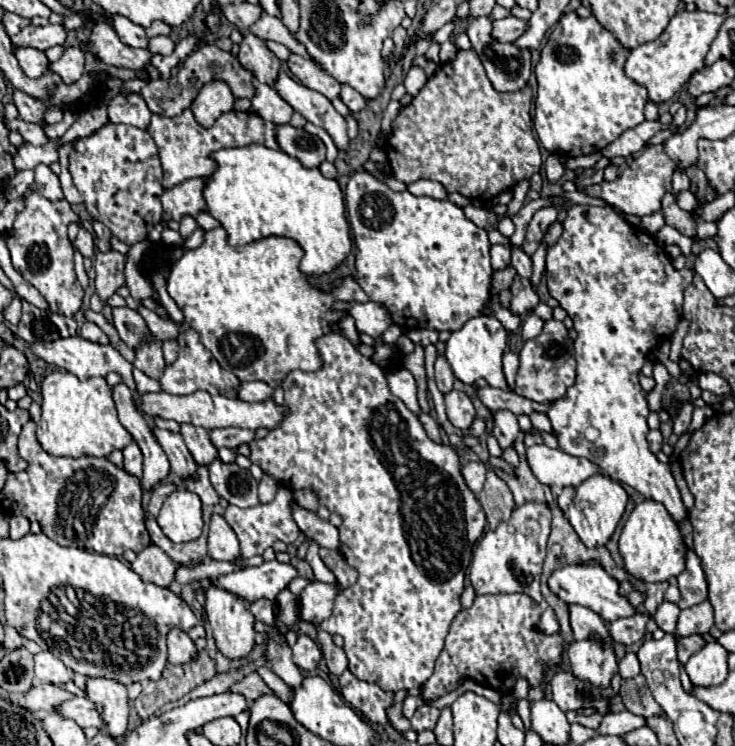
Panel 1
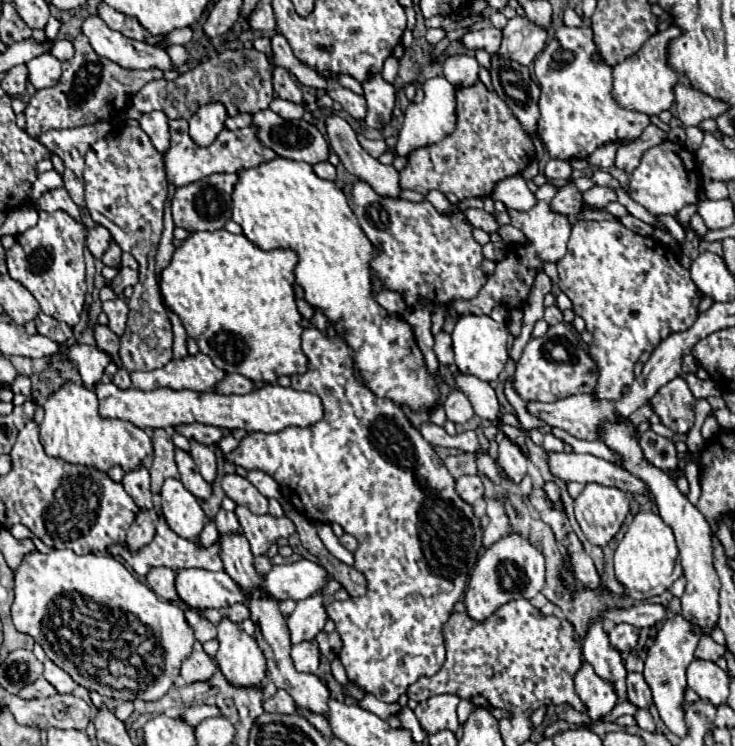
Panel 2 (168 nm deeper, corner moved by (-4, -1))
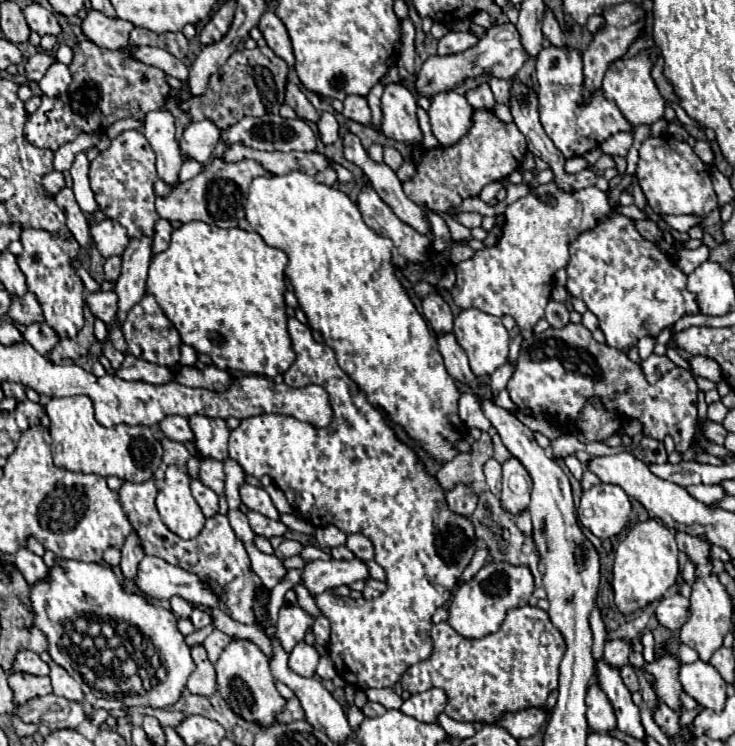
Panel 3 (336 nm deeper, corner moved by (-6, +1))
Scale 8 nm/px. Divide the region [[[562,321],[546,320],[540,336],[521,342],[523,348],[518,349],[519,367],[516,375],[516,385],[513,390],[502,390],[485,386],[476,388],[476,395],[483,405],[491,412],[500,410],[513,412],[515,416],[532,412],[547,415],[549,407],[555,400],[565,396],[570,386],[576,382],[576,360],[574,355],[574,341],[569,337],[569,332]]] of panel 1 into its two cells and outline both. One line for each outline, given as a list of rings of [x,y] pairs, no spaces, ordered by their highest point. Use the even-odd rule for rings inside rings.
[[[546,320],[540,336],[521,342],[523,348],[518,349],[519,367],[516,385],[513,391],[519,396],[540,403],[552,403],[565,396],[570,386],[576,382],[576,360],[574,341],[562,321]]]
[[[485,386],[476,388],[476,395],[481,400],[483,405],[491,412],[500,410],[513,412],[515,416],[525,414],[530,416],[532,412],[540,412],[547,415],[551,403],[540,403],[519,396],[513,390],[502,390],[502,388],[494,388]]]

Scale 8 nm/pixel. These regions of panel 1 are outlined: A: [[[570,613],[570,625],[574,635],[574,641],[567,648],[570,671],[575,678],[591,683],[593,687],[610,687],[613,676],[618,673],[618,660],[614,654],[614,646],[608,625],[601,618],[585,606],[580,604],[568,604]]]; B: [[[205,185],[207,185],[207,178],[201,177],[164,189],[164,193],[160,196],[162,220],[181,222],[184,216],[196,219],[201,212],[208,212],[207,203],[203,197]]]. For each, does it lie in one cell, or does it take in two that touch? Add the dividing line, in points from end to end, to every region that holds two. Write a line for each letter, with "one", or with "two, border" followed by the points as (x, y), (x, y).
A: two, border (574, 641), (591, 638), (610, 644)
B: one

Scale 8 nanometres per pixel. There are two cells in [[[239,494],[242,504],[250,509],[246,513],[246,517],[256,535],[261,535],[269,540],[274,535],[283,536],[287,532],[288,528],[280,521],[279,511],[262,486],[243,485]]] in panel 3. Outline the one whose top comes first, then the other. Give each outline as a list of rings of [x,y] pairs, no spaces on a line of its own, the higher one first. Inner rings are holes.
[[[243,485],[240,488],[239,494],[242,499],[242,504],[245,504],[250,511],[261,513],[261,515],[265,515],[269,519],[280,520],[279,511],[273,505],[274,503],[271,501],[270,495],[267,494],[267,491],[262,486]]]
[[[249,511],[246,513],[247,520],[249,520],[249,526],[253,529],[256,535],[261,535],[269,540],[274,535],[283,536],[287,532],[288,528],[280,520],[269,519],[261,513],[256,511]]]

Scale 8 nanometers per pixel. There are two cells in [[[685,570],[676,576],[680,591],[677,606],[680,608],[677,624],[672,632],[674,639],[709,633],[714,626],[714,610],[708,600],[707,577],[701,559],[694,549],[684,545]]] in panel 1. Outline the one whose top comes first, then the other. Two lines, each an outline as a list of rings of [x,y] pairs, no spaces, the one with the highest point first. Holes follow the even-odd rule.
[[[684,545],[685,549],[685,570],[676,576],[680,591],[680,599],[677,606],[686,610],[696,604],[708,600],[707,577],[701,565],[701,559],[695,553],[694,549]]]
[[[704,600],[686,610],[680,609],[672,636],[674,639],[685,639],[691,635],[707,634],[712,626],[714,626],[714,610],[709,600]]]

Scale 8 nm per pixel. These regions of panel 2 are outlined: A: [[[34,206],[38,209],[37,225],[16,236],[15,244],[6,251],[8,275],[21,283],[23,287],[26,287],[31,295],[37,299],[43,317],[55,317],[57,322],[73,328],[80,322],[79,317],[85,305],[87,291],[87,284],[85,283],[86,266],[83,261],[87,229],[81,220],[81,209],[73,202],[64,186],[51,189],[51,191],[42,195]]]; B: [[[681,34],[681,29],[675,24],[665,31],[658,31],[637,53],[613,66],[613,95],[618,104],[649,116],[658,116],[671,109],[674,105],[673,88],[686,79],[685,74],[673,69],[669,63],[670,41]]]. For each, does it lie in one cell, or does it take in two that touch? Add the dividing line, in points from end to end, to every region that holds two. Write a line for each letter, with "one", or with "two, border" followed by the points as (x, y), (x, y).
A: two, border (38, 210), (46, 210), (48, 212), (58, 209), (64, 210), (74, 218), (80, 219)
B: one

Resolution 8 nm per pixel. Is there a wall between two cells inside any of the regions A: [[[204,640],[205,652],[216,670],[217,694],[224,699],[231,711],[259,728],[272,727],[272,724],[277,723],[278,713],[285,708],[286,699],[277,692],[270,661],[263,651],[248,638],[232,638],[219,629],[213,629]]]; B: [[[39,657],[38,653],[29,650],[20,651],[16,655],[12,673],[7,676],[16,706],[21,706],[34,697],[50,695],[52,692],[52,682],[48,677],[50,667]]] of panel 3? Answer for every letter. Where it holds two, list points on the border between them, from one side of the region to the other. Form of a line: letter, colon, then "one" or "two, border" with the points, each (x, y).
A: two, border (232, 638), (222, 651), (213, 663)
B: two, border (12, 672), (20, 670), (30, 674), (47, 676)

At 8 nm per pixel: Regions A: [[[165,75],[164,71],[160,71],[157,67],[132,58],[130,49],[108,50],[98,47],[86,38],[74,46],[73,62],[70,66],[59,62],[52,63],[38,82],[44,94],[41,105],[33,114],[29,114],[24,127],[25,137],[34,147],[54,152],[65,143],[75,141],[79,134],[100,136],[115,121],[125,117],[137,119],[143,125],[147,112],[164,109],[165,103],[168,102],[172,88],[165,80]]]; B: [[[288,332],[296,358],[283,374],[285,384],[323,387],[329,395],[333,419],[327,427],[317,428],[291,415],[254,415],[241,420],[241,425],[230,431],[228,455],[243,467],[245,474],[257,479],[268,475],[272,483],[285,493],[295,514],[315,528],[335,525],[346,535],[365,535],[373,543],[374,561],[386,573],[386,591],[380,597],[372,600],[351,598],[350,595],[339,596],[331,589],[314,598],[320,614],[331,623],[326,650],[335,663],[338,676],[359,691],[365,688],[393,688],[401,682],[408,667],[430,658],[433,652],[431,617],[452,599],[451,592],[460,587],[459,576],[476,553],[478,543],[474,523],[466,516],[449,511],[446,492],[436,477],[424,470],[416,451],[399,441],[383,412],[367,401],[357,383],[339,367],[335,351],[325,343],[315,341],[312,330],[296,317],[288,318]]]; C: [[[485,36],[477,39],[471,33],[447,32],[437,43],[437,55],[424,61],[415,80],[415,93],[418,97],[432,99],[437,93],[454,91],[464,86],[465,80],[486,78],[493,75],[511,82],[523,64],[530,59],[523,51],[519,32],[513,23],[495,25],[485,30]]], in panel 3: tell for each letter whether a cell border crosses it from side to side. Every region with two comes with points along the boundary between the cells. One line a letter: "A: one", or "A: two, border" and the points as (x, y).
A: two, border (69, 66), (71, 81), (67, 90), (58, 96), (44, 95)
B: one
C: two, border (478, 39), (473, 45), (457, 53), (437, 54)

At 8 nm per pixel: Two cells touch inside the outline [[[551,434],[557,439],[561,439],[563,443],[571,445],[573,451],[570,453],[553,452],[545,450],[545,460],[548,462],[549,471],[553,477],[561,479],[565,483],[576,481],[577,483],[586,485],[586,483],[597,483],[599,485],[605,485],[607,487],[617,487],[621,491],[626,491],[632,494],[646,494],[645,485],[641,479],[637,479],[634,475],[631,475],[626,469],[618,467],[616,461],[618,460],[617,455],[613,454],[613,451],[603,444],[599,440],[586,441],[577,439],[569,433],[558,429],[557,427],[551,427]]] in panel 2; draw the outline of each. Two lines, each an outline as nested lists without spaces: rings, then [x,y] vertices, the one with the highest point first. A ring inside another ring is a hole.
[[[551,427],[550,433],[557,437],[557,439],[561,439],[563,443],[571,445],[574,453],[595,455],[595,457],[606,459],[609,462],[616,462],[618,460],[617,455],[613,454],[613,451],[599,440],[586,441],[577,439],[577,437],[573,437],[573,435],[557,427]]]
[[[545,450],[545,460],[548,462],[549,471],[553,477],[565,483],[576,481],[597,483],[607,487],[617,487],[621,491],[632,494],[646,494],[645,485],[641,479],[631,475],[626,469],[618,467],[616,462],[600,459],[595,455],[553,452]]]

